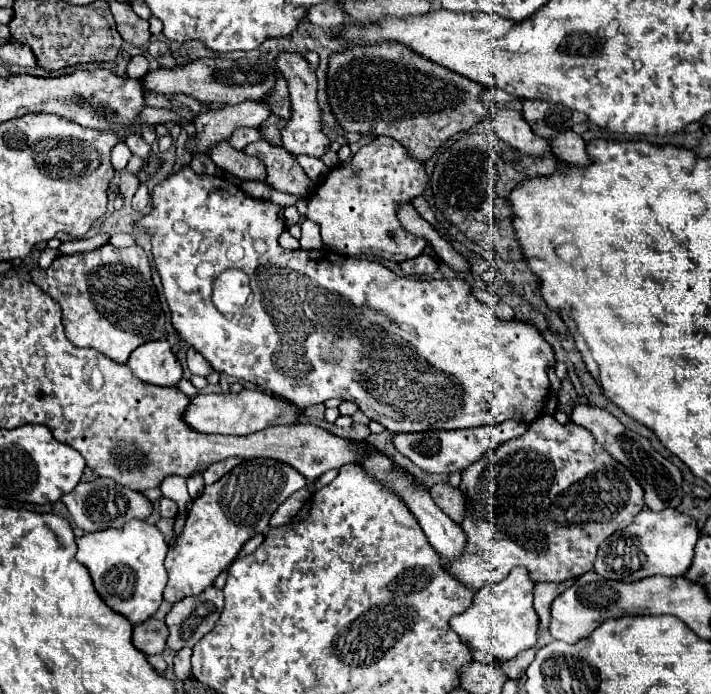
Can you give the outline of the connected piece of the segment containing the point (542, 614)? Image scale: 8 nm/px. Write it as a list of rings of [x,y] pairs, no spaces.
[[[542,582],[534,586],[534,610],[538,614],[538,626],[540,630],[548,630],[550,622],[550,604],[552,600],[566,590],[566,584],[554,584],[554,582]]]

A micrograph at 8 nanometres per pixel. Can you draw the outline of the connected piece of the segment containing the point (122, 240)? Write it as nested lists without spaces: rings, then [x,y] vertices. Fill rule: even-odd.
[[[120,233],[110,237],[109,243],[117,248],[129,247],[134,245],[136,239],[133,235],[127,233]]]

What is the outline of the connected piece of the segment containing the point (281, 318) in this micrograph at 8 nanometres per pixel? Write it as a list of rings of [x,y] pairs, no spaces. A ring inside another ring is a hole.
[[[182,168],[174,176],[166,178],[162,184],[154,188],[154,210],[150,216],[142,218],[138,224],[138,230],[152,236],[152,254],[156,260],[158,274],[162,278],[164,294],[172,312],[172,326],[176,332],[188,342],[188,346],[196,348],[216,372],[224,372],[230,376],[236,376],[240,380],[254,382],[258,388],[264,391],[274,392],[290,400],[292,404],[300,408],[308,408],[312,404],[322,404],[328,398],[342,398],[348,402],[354,402],[362,412],[380,424],[386,426],[392,434],[398,432],[422,432],[422,430],[458,430],[458,428],[474,428],[482,424],[502,424],[504,420],[520,420],[520,422],[532,422],[536,420],[544,410],[544,400],[550,392],[550,380],[546,374],[546,366],[552,364],[554,352],[552,346],[542,338],[542,334],[518,320],[498,320],[494,310],[486,304],[482,304],[474,294],[468,282],[464,280],[412,280],[402,278],[390,272],[380,262],[368,260],[368,258],[350,258],[342,256],[330,250],[284,250],[278,244],[278,236],[284,232],[284,220],[280,220],[280,206],[266,200],[256,200],[246,196],[240,186],[234,186],[226,178],[214,178],[192,172],[192,168]],[[228,268],[240,268],[250,278],[250,296],[246,298],[244,306],[234,310],[232,314],[222,314],[212,304],[212,282],[214,278],[228,270]],[[320,332],[340,332],[340,336],[320,336]]]

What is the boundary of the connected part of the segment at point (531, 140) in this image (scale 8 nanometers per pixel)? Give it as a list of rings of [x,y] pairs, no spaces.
[[[496,108],[494,116],[490,120],[490,126],[500,140],[504,140],[512,148],[518,148],[524,154],[530,154],[530,156],[552,154],[548,140],[538,138],[528,128],[528,122],[522,118],[522,114],[516,110]]]

